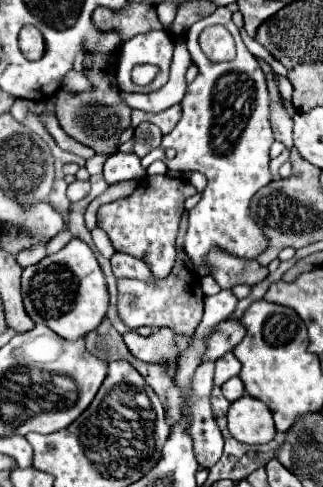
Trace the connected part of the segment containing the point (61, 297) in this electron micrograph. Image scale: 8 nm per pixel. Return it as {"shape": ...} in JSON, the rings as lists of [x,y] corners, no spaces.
{"shape":[[[80,238],[70,240],[60,252],[46,256],[22,272],[22,298],[28,316],[46,324],[64,340],[78,340],[96,330],[108,310],[108,288],[94,252]]]}

